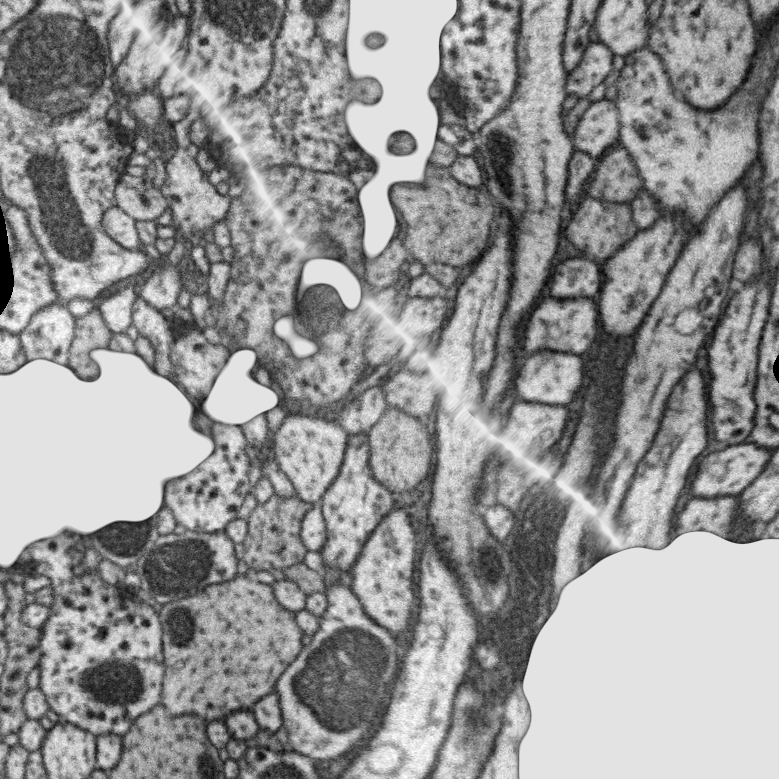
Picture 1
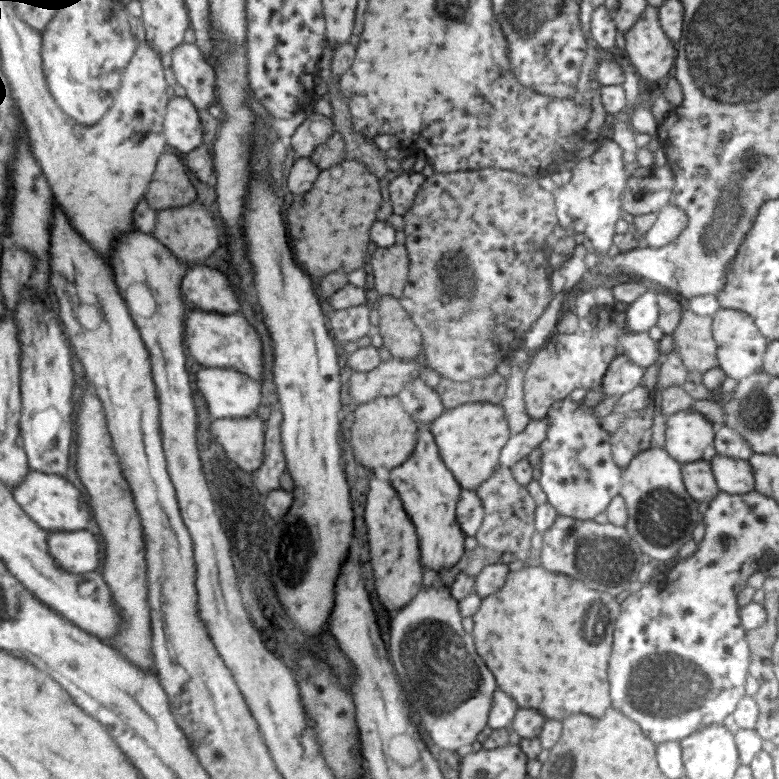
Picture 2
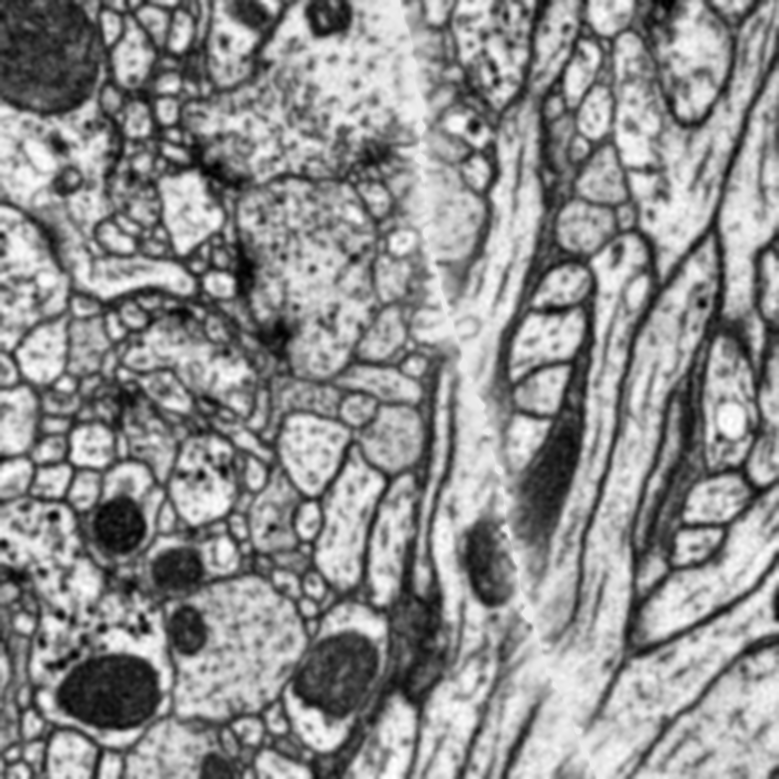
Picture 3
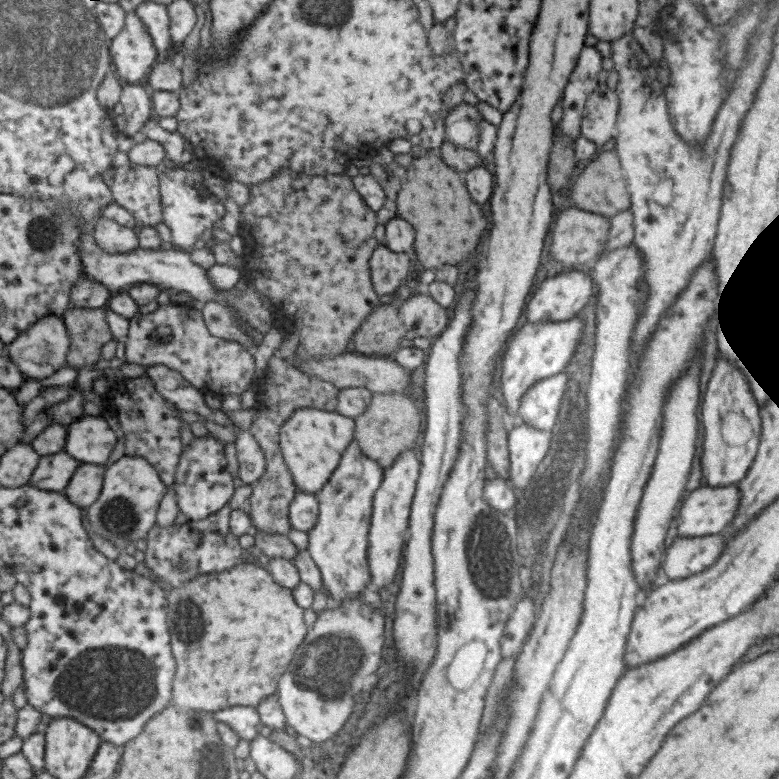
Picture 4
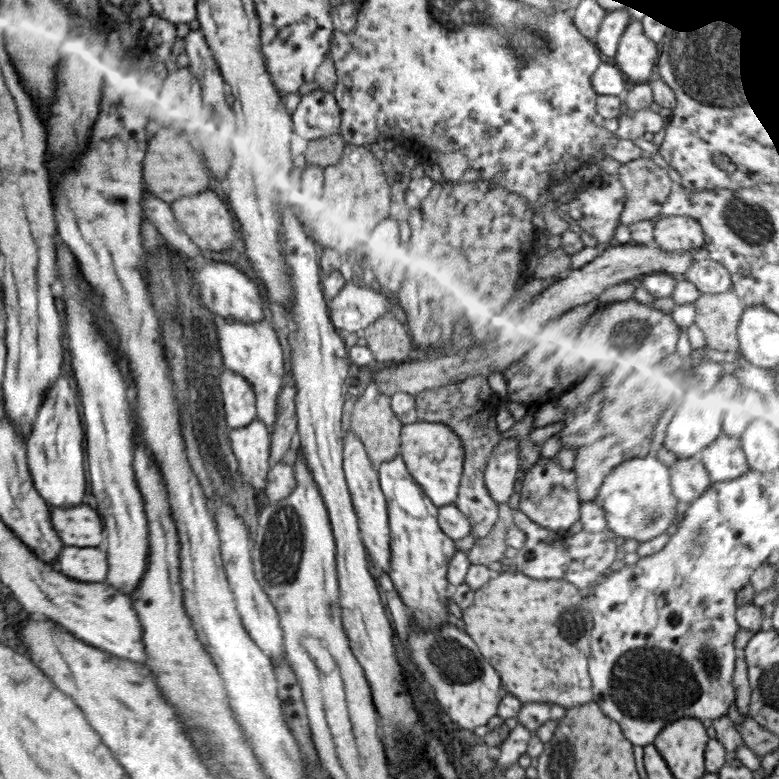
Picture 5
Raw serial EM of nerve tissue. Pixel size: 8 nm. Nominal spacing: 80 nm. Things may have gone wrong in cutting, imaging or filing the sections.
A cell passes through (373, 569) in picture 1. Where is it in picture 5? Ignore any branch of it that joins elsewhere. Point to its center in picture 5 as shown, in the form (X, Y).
(369, 503)

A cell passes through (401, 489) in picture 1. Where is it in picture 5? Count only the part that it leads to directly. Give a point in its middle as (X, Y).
(378, 428)

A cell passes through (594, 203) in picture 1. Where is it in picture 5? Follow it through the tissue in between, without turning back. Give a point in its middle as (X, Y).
(203, 217)

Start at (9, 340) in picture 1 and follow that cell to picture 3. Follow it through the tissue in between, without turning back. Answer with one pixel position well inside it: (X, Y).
(3, 370)

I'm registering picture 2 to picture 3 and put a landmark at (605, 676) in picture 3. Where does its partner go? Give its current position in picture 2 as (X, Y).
(171, 683)

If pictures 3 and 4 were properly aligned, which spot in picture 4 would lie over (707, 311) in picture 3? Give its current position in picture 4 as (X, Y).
(709, 318)

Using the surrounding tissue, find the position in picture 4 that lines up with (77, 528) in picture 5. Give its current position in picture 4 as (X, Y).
(701, 518)

